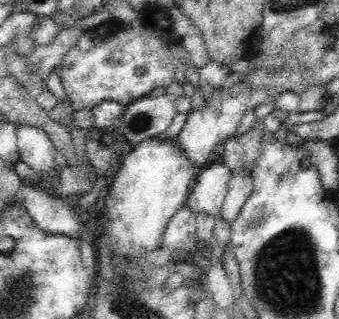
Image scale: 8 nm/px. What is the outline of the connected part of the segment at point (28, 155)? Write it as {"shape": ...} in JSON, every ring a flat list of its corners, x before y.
{"shape":[[30,124,17,126,17,150,19,161,26,163,34,170,34,177,41,178,41,175,52,173,52,166,55,163,56,148,50,141,50,136,44,133,40,127]]}

